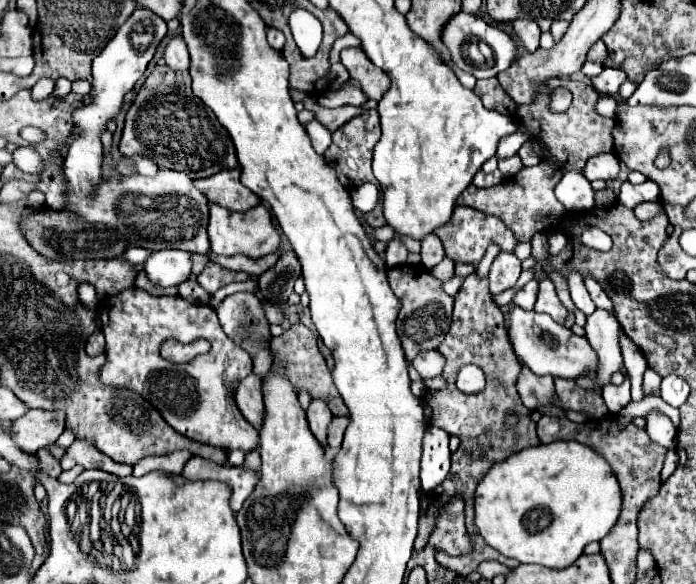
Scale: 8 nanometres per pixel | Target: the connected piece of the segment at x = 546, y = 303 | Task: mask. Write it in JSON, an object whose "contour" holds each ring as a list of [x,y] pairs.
{"contour":[[[550,279],[540,281],[540,293],[538,293],[538,301],[536,301],[534,311],[548,313],[556,323],[560,323],[564,327],[574,325],[574,315],[570,311],[566,311],[566,307],[560,303],[556,289],[554,289],[554,283]]]}

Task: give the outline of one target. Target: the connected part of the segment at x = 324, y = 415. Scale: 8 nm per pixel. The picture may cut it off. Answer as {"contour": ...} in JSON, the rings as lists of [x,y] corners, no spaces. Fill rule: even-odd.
{"contour":[[[312,399],[308,411],[306,411],[306,419],[308,419],[308,425],[310,425],[310,431],[316,435],[316,441],[320,441],[320,445],[326,449],[328,447],[328,441],[326,441],[326,431],[328,431],[328,425],[332,421],[332,413],[328,409],[328,405],[324,401],[316,401]]]}

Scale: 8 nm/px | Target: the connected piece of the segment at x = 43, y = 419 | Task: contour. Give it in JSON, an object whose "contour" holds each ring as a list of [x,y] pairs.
{"contour":[[[30,409],[24,417],[14,421],[12,437],[26,453],[36,453],[38,449],[54,443],[64,431],[66,415],[62,411]]]}

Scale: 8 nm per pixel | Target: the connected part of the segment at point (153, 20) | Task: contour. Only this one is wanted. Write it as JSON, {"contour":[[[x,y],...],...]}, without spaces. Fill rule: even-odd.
{"contour":[[[136,7],[136,11],[126,19],[126,23],[118,29],[114,39],[104,47],[104,51],[94,59],[92,63],[92,103],[88,107],[80,107],[74,111],[74,123],[80,129],[78,137],[70,143],[70,149],[64,159],[64,177],[72,191],[78,197],[92,197],[96,193],[98,185],[102,183],[100,175],[100,163],[102,163],[102,143],[100,143],[100,133],[106,129],[106,123],[114,119],[122,107],[124,95],[134,89],[136,81],[144,75],[146,65],[152,61],[156,47],[166,35],[166,21],[152,13],[150,9]],[[132,33],[152,33],[150,45],[134,45]]]}

